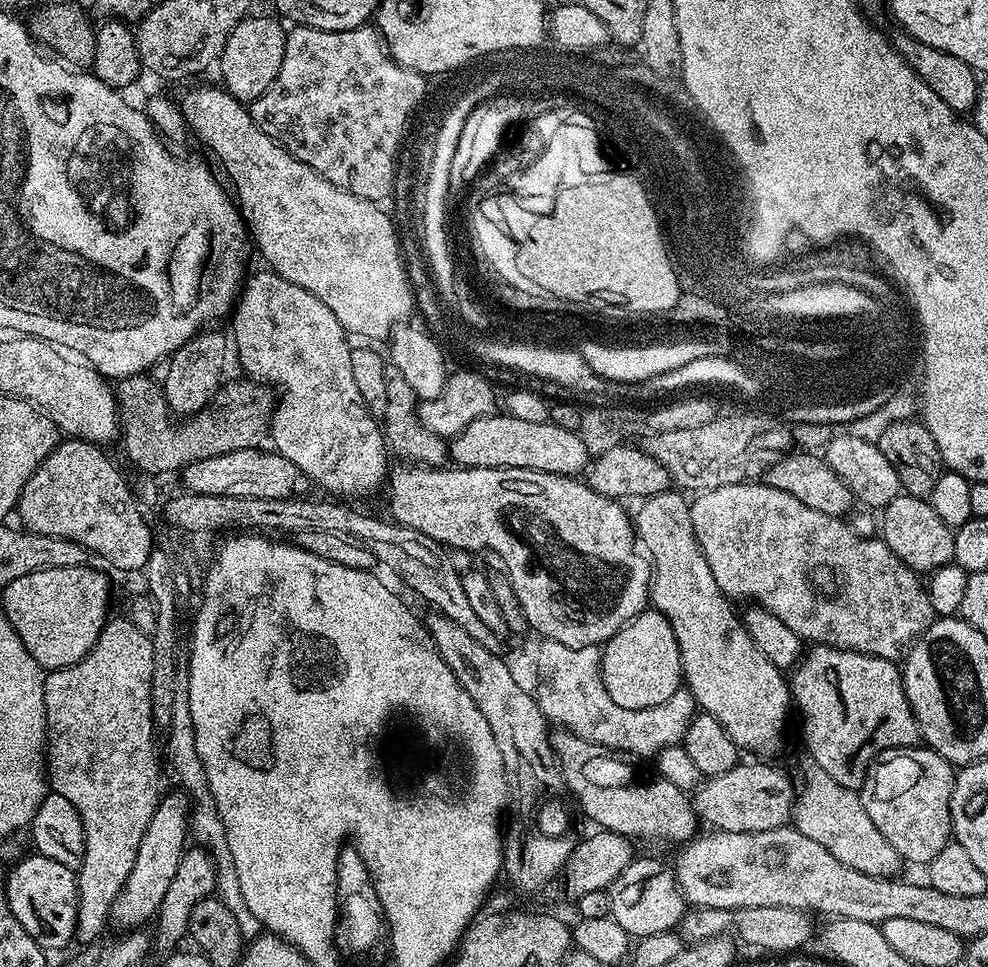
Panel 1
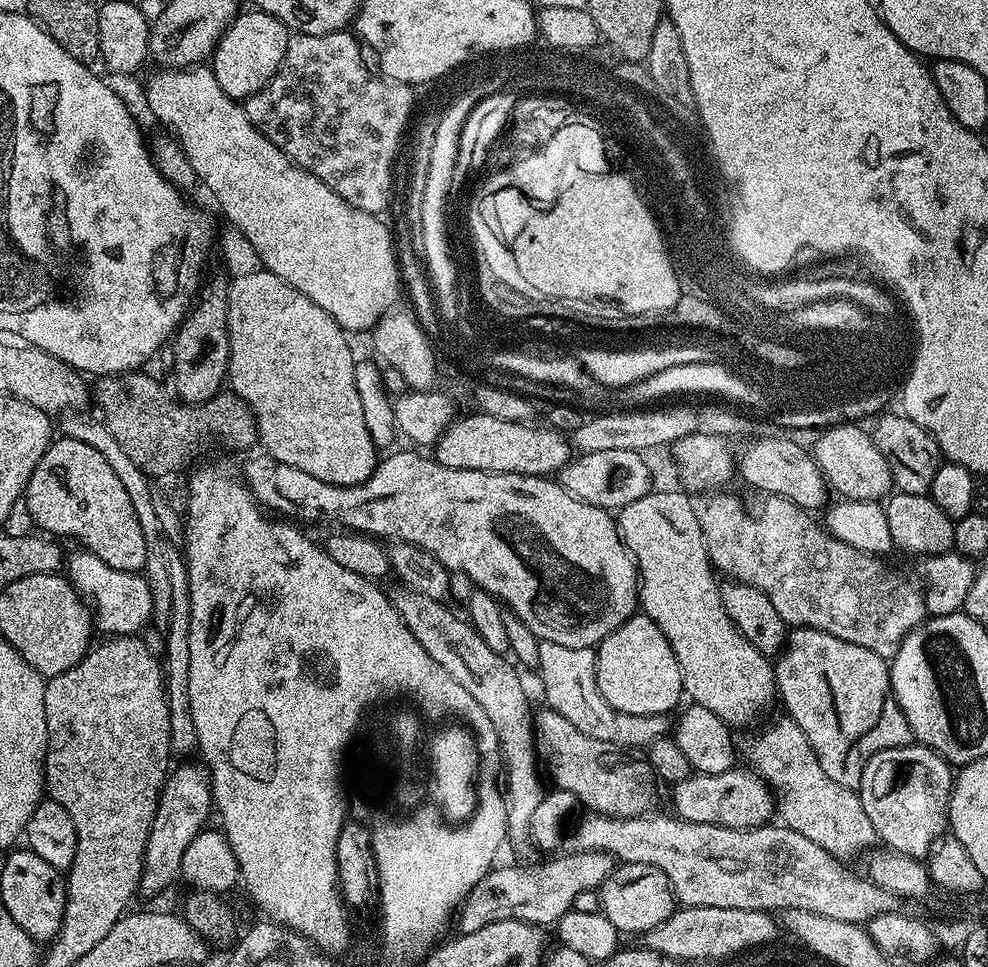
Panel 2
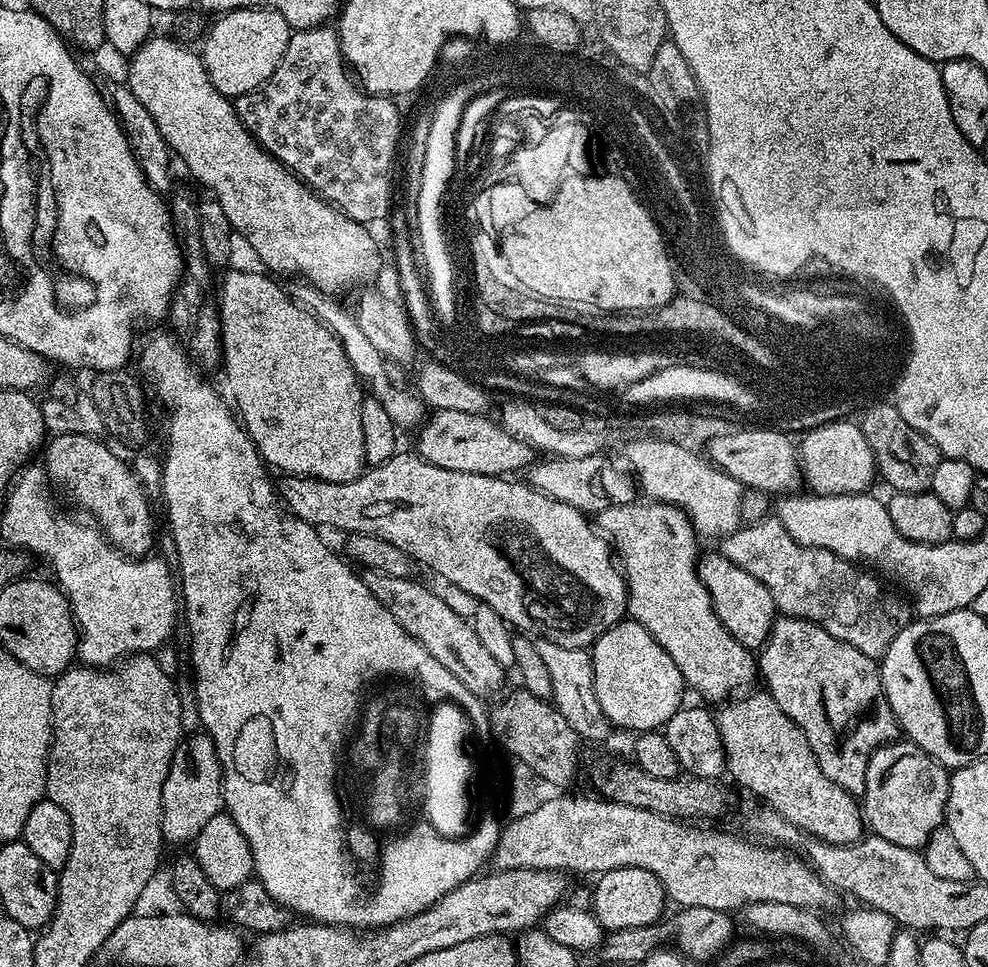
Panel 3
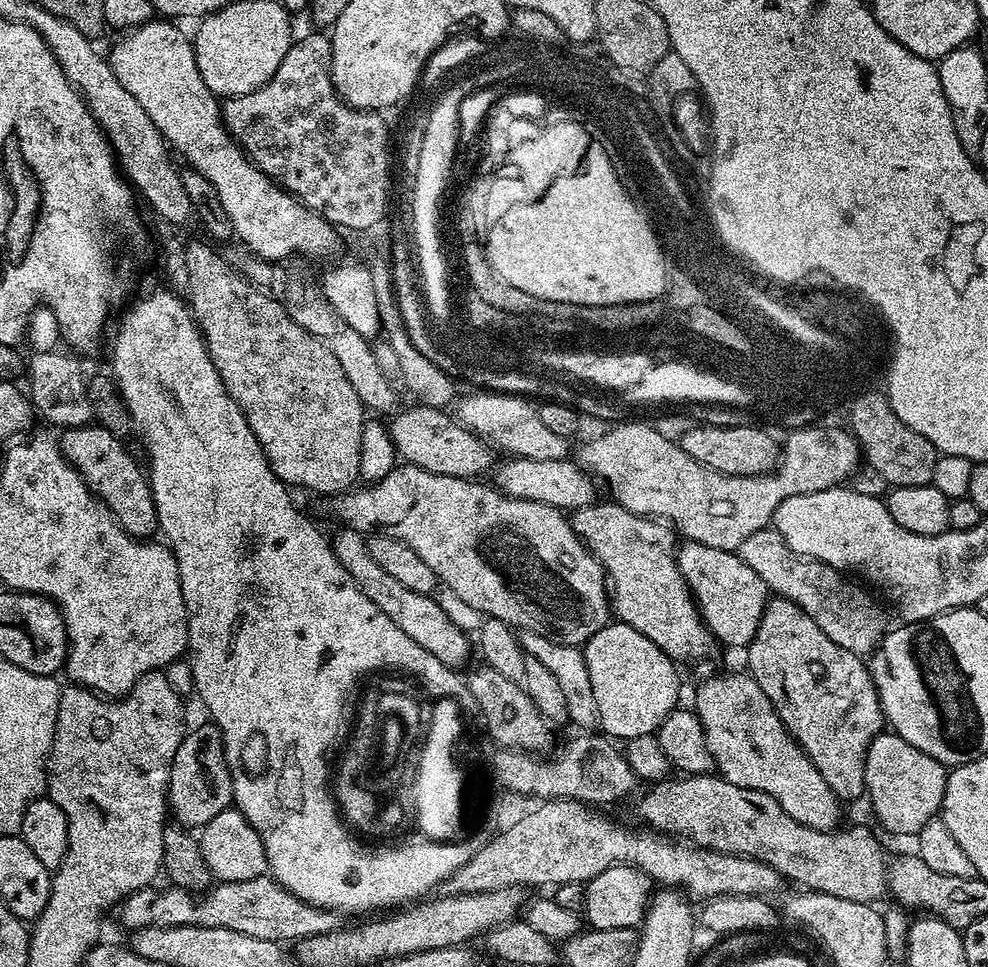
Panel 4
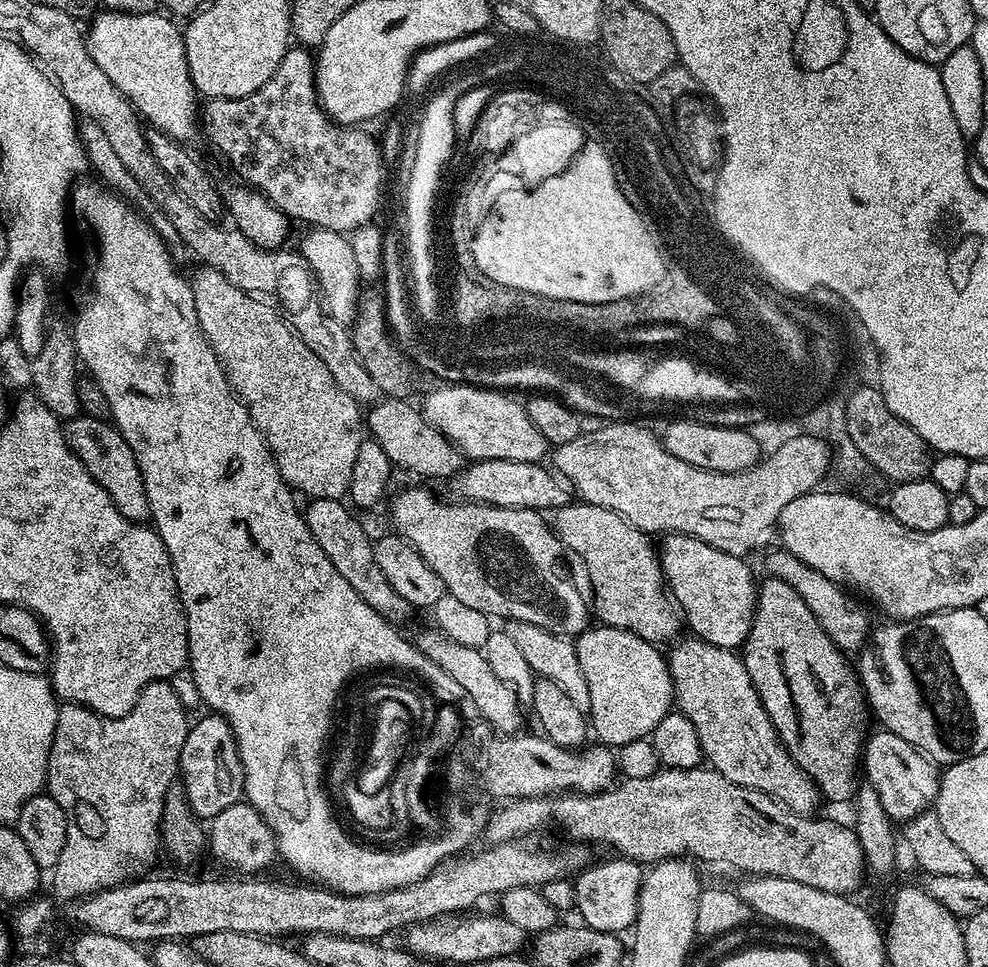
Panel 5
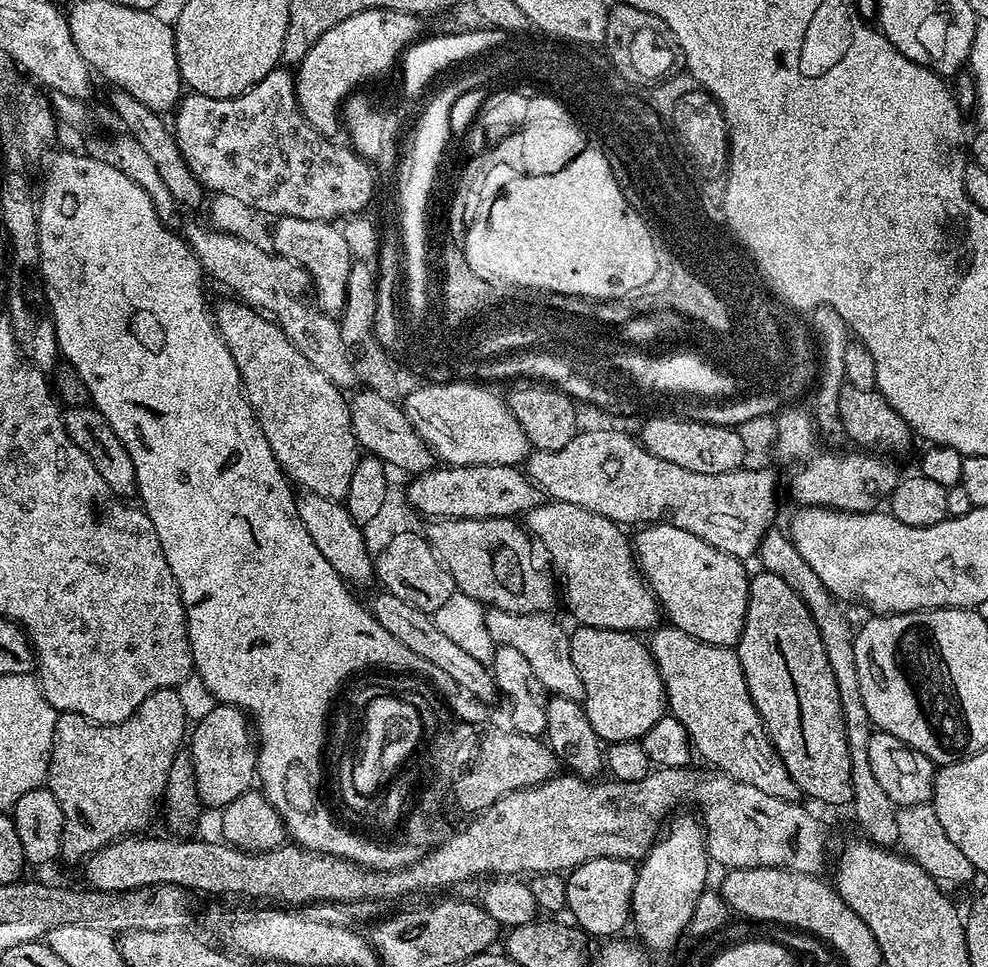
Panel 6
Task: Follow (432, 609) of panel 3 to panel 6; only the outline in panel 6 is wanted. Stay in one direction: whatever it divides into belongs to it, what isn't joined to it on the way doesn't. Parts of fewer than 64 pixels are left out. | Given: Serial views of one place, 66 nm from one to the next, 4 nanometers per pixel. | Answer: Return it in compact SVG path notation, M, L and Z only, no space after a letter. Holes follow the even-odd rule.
M301 491L296 496L296 513L298 518L302 518L302 526L306 526L310 539L314 546L318 546L322 558L326 558L326 562L334 566L343 580L352 586L368 584L374 580L374 556L367 550L361 525L352 519L341 501L327 500L322 498L322 494Z

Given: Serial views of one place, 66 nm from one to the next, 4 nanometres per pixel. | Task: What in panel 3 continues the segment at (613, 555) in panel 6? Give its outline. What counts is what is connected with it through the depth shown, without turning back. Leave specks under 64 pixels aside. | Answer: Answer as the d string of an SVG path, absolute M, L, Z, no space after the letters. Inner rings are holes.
M633 502L630 504L609 504L606 510L598 514L599 527L603 535L610 541L615 555L618 557L619 567L624 574L624 582L628 586L627 615L637 620L674 658L674 666L682 674L685 685L692 688L700 696L708 700L724 700L731 692L744 688L758 676L758 660L755 655L738 642L732 634L720 622L714 614L714 602L710 602L710 594L706 586L702 586L702 580L698 578L696 566L698 563L698 551L696 552L696 540L698 533L692 527L692 521L680 508L672 504L659 502Z

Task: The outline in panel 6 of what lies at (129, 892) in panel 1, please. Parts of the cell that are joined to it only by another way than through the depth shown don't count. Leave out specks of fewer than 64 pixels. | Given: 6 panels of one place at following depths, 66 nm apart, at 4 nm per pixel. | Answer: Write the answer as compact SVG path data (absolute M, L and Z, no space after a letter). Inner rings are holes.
M216 702L210 714L195 721L190 732L190 751L194 762L194 778L201 805L205 809L222 810L234 798L253 787L257 779L256 749L250 720L233 704Z

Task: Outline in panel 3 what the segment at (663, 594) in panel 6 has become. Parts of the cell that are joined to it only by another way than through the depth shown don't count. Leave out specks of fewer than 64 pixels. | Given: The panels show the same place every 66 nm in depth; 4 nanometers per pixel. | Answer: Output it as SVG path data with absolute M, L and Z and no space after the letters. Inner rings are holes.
M723 551L708 552L699 557L696 573L702 580L702 586L710 594L710 602L714 602L714 614L718 616L718 622L722 624L734 636L742 646L749 650L759 650L764 647L768 635L772 629L772 623L776 621L778 609L774 598L770 598L770 590L754 578L754 574L746 574L742 566L734 566L730 558L726 558Z

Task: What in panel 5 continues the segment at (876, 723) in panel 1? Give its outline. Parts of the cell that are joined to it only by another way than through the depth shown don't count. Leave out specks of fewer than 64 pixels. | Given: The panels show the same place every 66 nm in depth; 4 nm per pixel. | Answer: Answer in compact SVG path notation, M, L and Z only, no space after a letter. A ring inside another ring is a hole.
M775 578L765 581L756 593L754 622L742 649L746 674L750 674L750 682L754 682L762 698L762 706L766 706L766 714L770 714L770 722L774 722L774 730L780 735L781 742L794 762L816 783L821 797L836 804L848 804L857 791L856 772L858 776L866 743L864 723L870 720L860 677L857 669L844 661L845 653L837 648L826 630L822 630L818 618L814 618L810 606L802 602L798 590Z

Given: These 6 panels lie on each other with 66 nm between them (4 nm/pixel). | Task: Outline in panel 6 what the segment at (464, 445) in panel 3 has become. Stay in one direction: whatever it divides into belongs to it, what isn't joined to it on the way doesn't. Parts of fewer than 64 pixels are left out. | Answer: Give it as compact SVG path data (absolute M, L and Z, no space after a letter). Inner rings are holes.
M369 390L359 391L351 393L353 396L348 400L348 409L356 442L361 449L367 455L376 456L383 462L394 462L400 469L405 469L411 474L429 472L434 466L432 451L410 426L403 407Z

